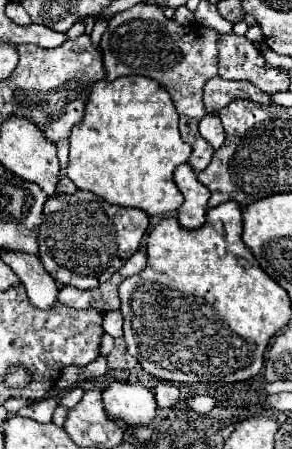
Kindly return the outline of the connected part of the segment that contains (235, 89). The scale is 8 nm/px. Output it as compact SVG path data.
M216 76L208 80L204 86L204 108L208 114L218 114L226 104L238 98L246 98L258 104L272 104L270 94L258 90L250 82L232 82Z

